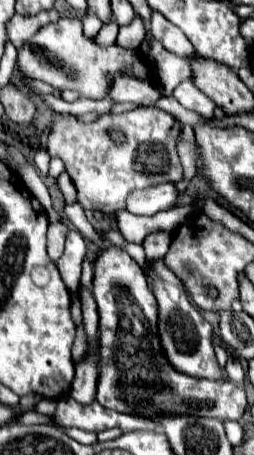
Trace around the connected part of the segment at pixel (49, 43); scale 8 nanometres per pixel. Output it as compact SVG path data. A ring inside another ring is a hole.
M60 18L58 22L52 22L48 26L42 26L30 42L24 42L20 48L18 48L18 54L16 54L16 68L28 78L36 78L36 80L42 80L58 90L64 90L64 88L72 88L76 90L82 98L106 98L106 94L110 92L110 86L114 84L114 76L116 74L130 74L132 78L140 78L144 82L156 82L158 80L158 72L146 64L144 60L140 60L140 52L138 50L132 50L132 48L124 48L120 46L118 42L110 44L110 46L102 46L96 42L96 38L90 38L84 34L82 30L82 22L80 18ZM50 58L56 60L56 64L50 64Z

